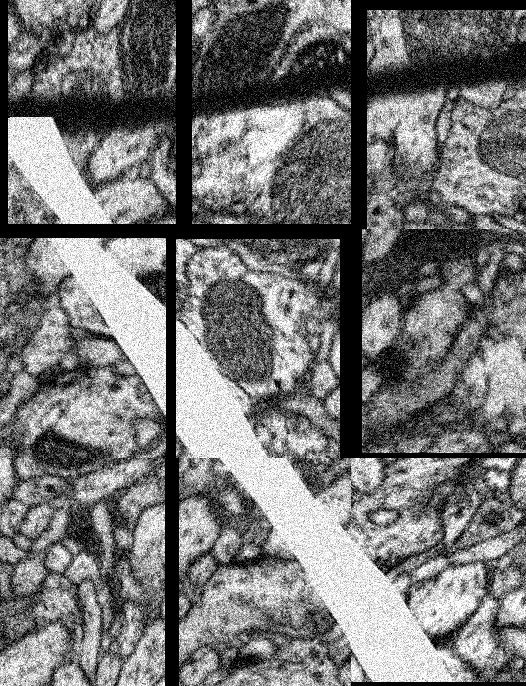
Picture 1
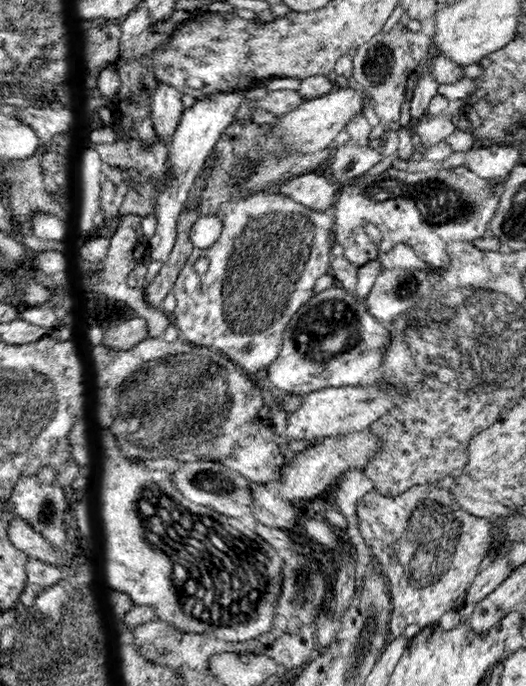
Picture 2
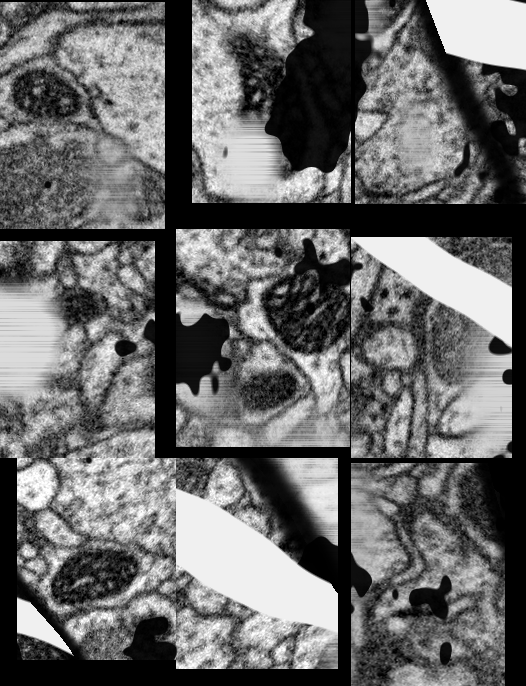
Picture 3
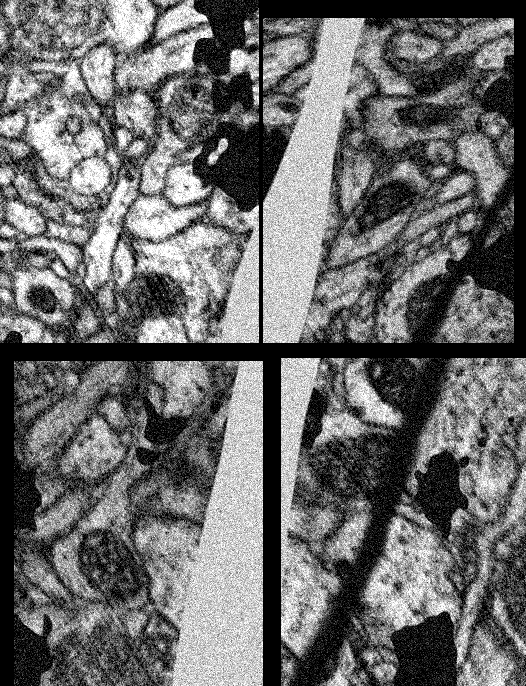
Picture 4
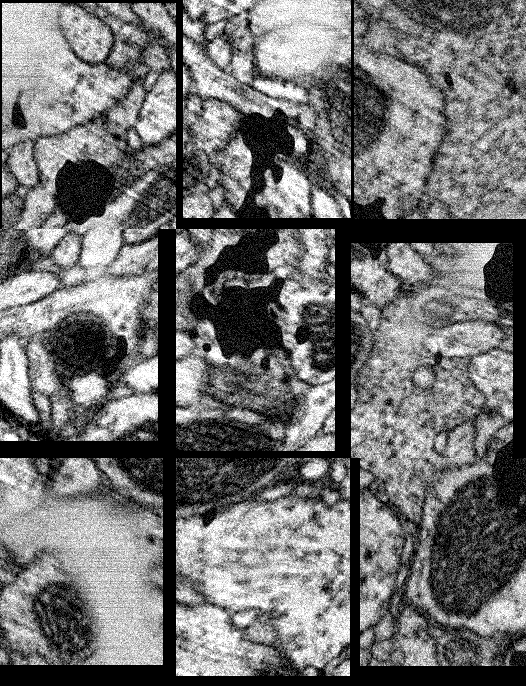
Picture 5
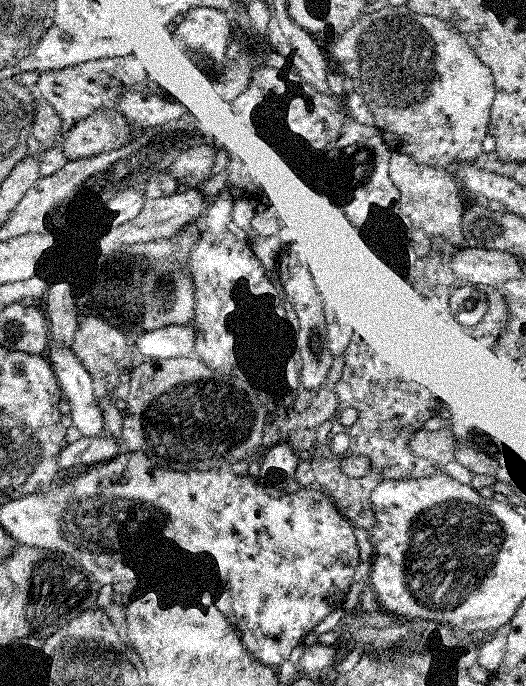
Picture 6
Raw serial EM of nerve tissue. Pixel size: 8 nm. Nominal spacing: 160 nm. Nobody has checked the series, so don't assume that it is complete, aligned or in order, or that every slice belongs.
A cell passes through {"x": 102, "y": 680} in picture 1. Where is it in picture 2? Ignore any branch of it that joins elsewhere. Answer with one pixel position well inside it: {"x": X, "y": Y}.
{"x": 422, "y": 4}

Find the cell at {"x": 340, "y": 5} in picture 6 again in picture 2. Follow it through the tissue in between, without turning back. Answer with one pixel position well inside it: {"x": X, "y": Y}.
{"x": 466, "y": 32}

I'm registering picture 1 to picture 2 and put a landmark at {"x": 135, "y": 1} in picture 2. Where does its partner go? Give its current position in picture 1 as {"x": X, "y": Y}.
{"x": 418, "y": 587}

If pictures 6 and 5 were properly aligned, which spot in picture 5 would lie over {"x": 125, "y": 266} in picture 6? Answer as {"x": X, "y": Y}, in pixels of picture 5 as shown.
{"x": 86, "y": 311}

